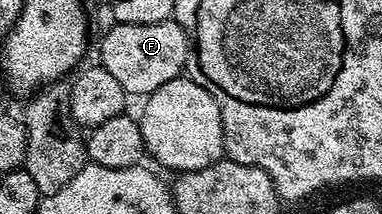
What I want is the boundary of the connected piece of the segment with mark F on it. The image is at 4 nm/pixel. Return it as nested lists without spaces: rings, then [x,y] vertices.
[[[178,21],[161,24],[125,24],[112,25],[112,30],[103,38],[99,46],[98,61],[125,88],[128,95],[146,96],[153,93],[161,84],[180,77],[184,73],[189,43],[187,31]]]

